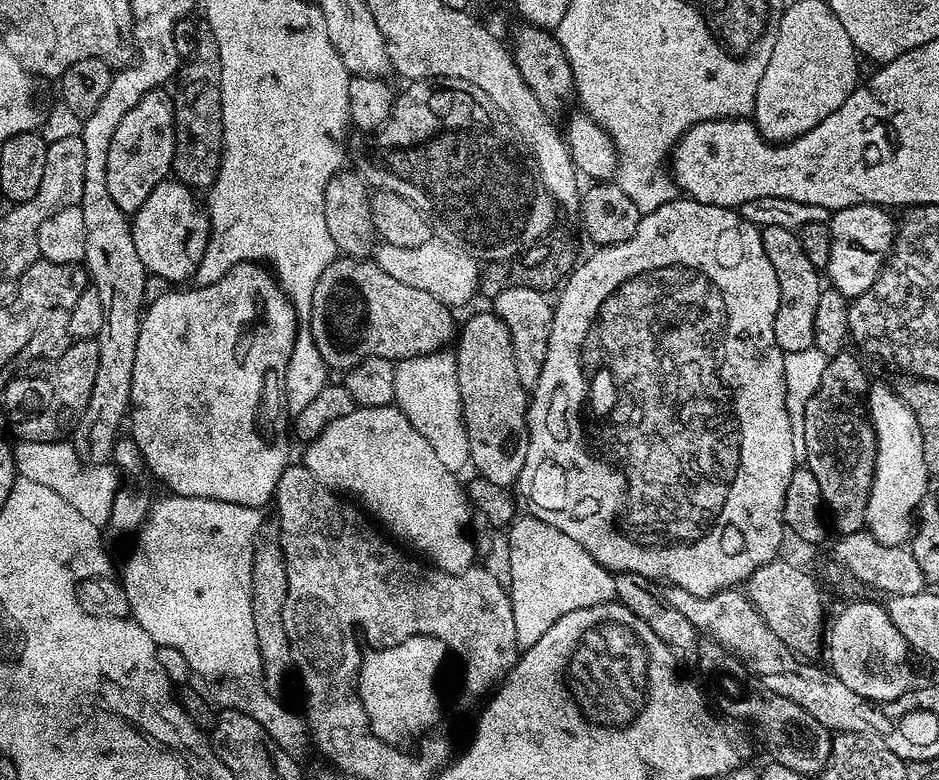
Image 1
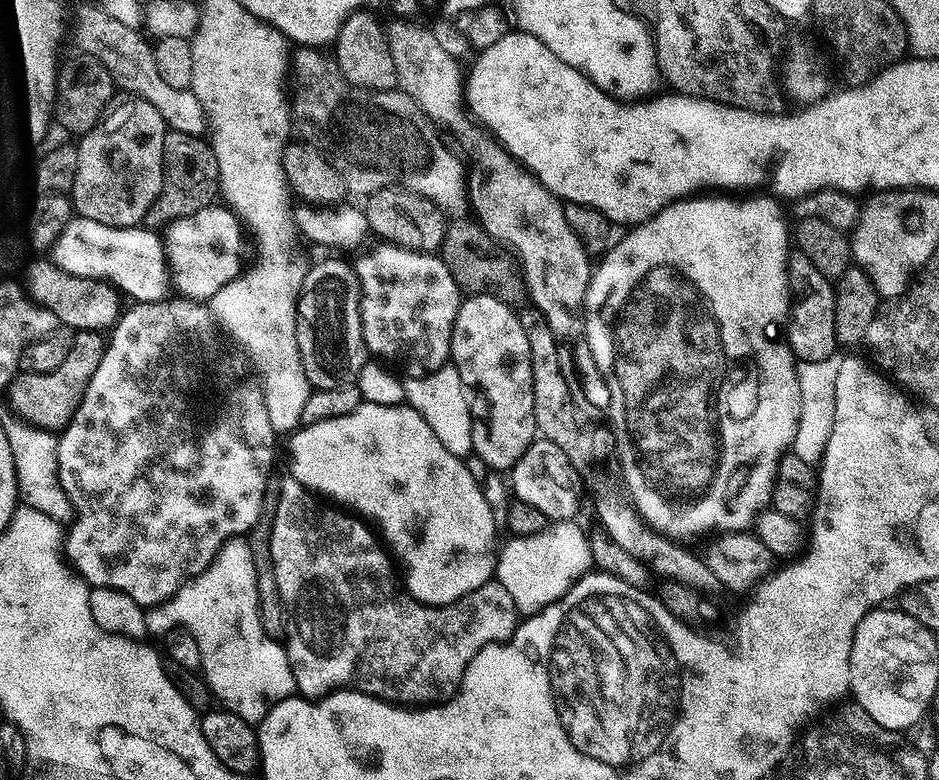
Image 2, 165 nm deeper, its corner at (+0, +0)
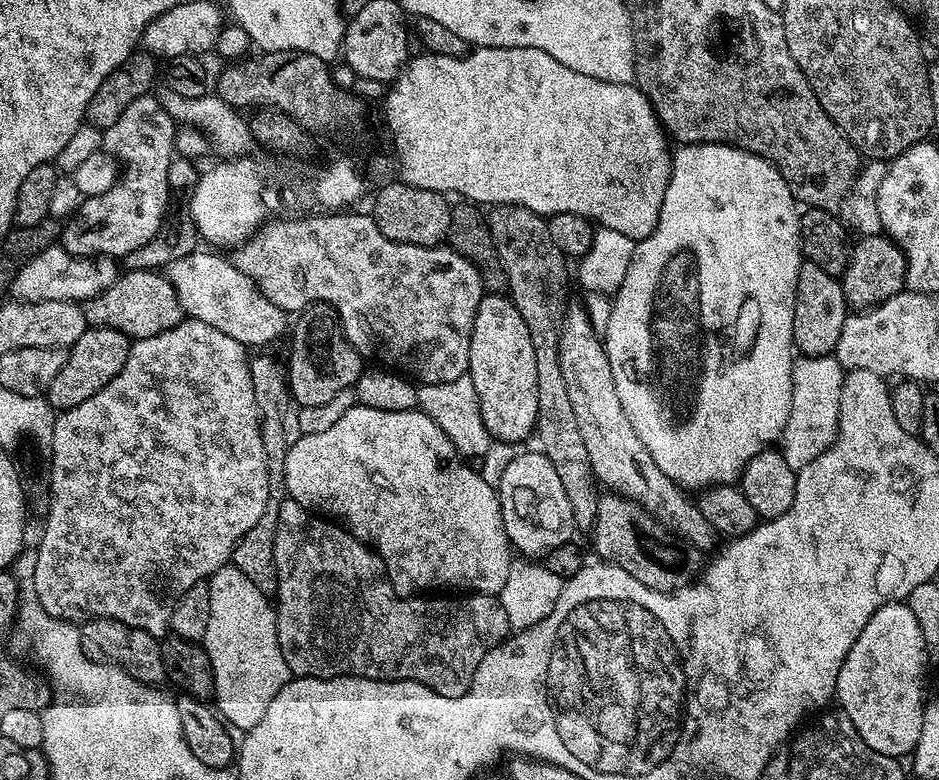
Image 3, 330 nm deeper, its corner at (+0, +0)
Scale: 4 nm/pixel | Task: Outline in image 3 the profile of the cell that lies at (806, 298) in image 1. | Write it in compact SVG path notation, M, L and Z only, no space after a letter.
M804 260L798 270L796 301L794 302L794 330L792 342L797 353L806 356L826 356L836 351L836 343L842 334L842 326L848 321L850 305L844 296L844 285L839 279L814 262Z

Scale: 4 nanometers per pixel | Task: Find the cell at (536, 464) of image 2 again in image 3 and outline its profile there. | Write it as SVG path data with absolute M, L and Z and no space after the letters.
M539 450L524 452L516 456L504 468L498 483L500 493L500 509L506 526L508 542L517 553L524 558L544 558L550 550L569 543L573 539L574 525L572 511L570 510L570 498L566 498L566 490L562 490L562 481L558 478L554 466L550 466L550 458L546 458Z

